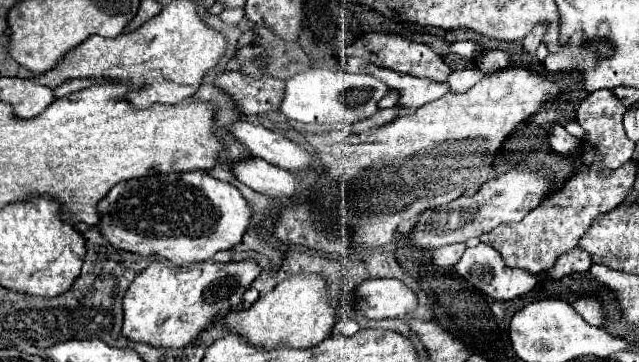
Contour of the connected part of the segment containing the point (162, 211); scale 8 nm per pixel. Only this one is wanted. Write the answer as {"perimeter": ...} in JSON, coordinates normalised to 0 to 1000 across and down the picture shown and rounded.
{"perimeter":[[[271,475],[271,481],[239,481],[224,486],[218,497],[199,497],[180,508],[171,536],[155,558],[155,619],[152,630],[164,652],[164,663],[183,691],[208,696],[218,707],[252,707],[274,735],[293,735],[302,724],[318,724],[330,713],[336,696],[365,685],[383,635],[390,630],[396,575],[374,536],[365,508],[336,497],[324,475]]]}

